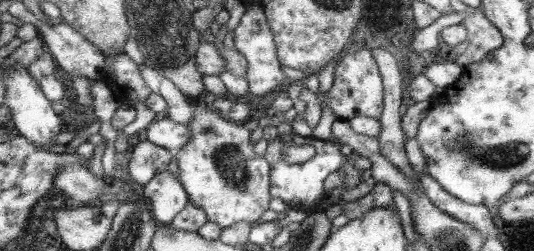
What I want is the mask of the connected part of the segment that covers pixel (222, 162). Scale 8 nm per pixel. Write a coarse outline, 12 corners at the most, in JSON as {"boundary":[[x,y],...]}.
{"boundary":[[190,102],[174,153],[189,201],[222,230],[268,210],[252,132]]}

